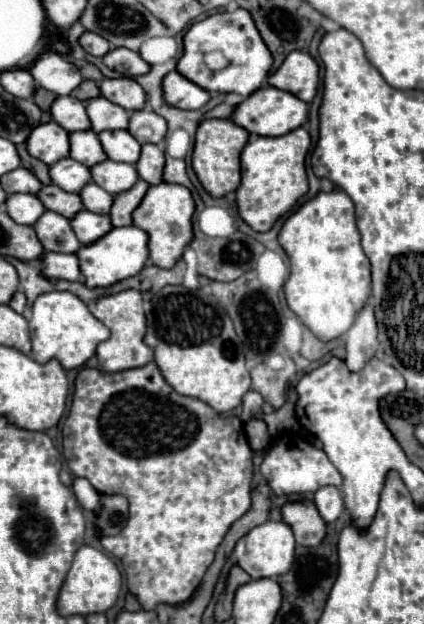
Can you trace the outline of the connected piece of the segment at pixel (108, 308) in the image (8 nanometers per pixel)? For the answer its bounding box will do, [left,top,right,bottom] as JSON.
[93,289,153,373]

